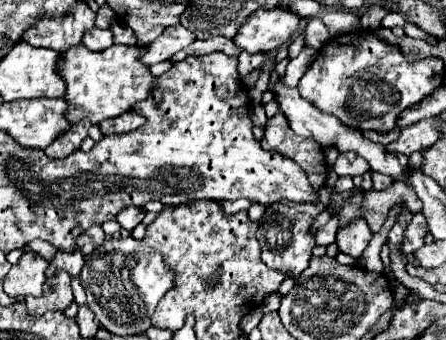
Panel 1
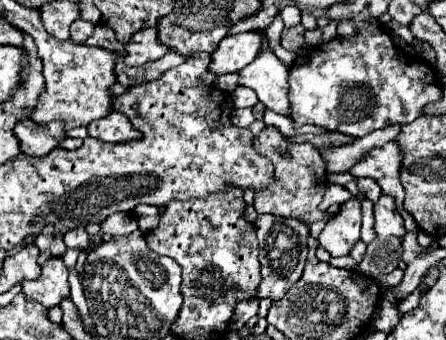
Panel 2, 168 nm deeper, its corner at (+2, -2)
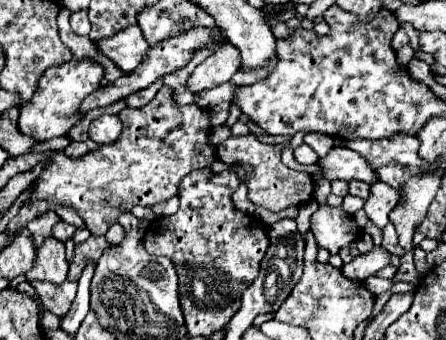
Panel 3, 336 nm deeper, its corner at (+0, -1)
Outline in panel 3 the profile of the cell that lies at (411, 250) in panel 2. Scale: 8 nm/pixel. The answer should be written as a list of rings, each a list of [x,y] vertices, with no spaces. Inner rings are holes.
[[[387,224],[385,228],[383,228],[383,246],[391,252],[391,254],[395,254],[395,256],[403,256],[405,254],[405,248],[401,248],[401,244],[397,242],[397,232],[393,230],[393,224]]]

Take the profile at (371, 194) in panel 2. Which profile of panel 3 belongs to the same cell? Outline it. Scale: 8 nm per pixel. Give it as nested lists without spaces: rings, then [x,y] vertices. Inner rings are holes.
[[[353,180],[353,182],[349,182],[349,194],[365,200],[365,198],[369,198],[369,184],[365,184],[361,180]]]

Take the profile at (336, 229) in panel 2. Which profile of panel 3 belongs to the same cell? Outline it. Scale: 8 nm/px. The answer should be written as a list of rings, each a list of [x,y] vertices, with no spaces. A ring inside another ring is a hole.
[[[319,206],[319,210],[311,216],[311,230],[319,248],[327,248],[331,254],[337,254],[343,246],[359,238],[359,226],[355,218],[343,208]]]

